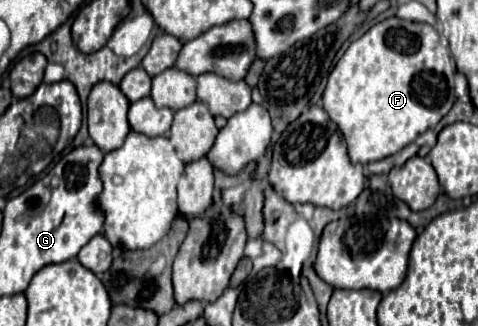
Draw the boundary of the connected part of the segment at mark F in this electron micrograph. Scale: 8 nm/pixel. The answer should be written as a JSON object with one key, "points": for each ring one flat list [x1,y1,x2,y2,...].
{"points":[[398,17,384,19,370,27,360,39,350,43,346,53,328,75,322,95,323,109,342,131,352,163,368,165,398,153,412,143,420,133,434,129,434,125,454,105,454,63,450,59,448,43,428,23,404,21]]}

